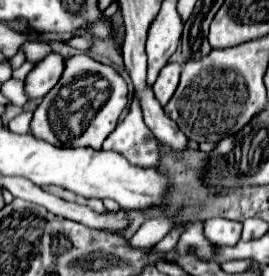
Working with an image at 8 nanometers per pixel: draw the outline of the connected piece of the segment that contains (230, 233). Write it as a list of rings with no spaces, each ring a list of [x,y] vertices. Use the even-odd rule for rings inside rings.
[[[227,218],[205,220],[205,236],[219,246],[235,246],[241,240],[243,224]]]

